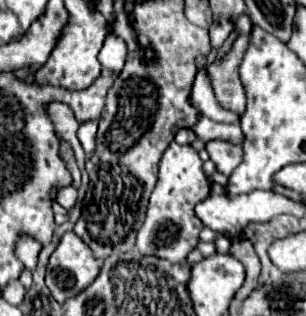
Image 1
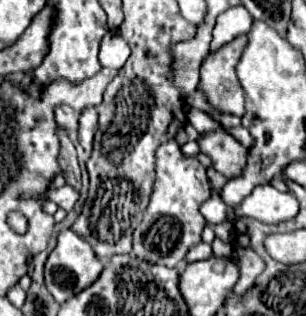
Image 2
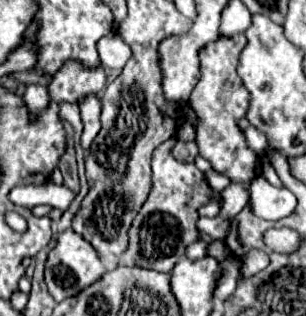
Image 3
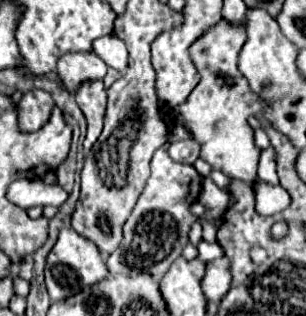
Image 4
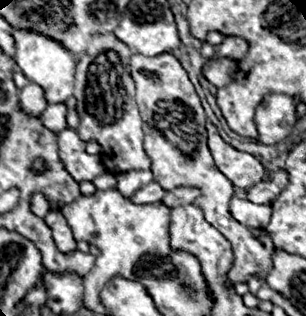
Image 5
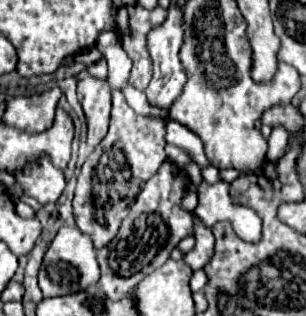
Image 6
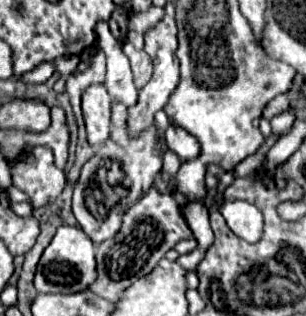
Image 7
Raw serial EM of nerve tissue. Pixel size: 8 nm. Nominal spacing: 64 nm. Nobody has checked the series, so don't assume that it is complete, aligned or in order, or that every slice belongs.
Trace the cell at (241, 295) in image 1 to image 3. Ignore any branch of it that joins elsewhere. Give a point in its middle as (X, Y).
(255, 262)

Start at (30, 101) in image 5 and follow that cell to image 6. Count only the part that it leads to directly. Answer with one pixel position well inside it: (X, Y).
(199, 283)

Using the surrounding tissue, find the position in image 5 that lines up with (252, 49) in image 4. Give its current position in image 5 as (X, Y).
(146, 305)

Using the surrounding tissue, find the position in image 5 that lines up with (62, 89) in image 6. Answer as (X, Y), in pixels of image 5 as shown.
(267, 153)

